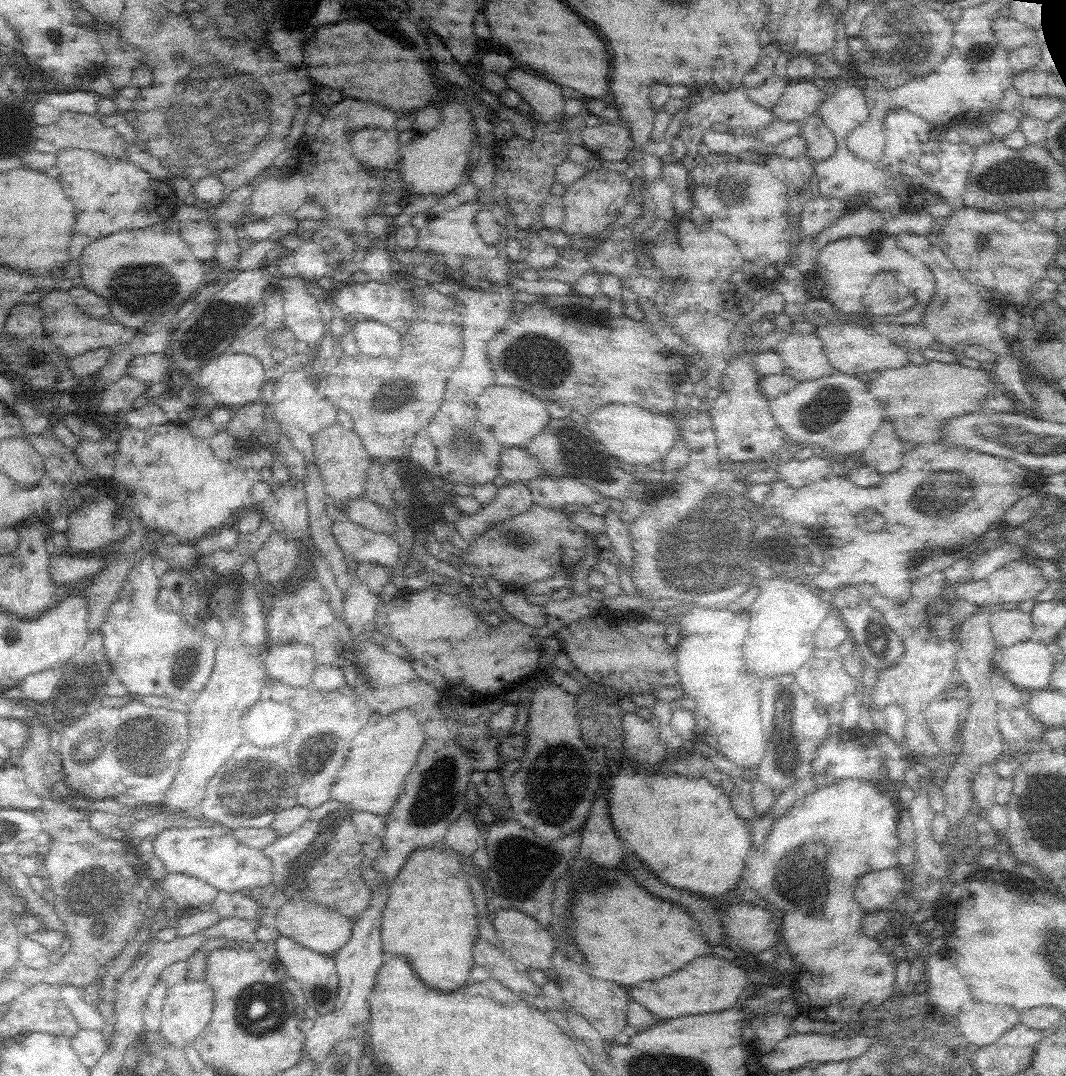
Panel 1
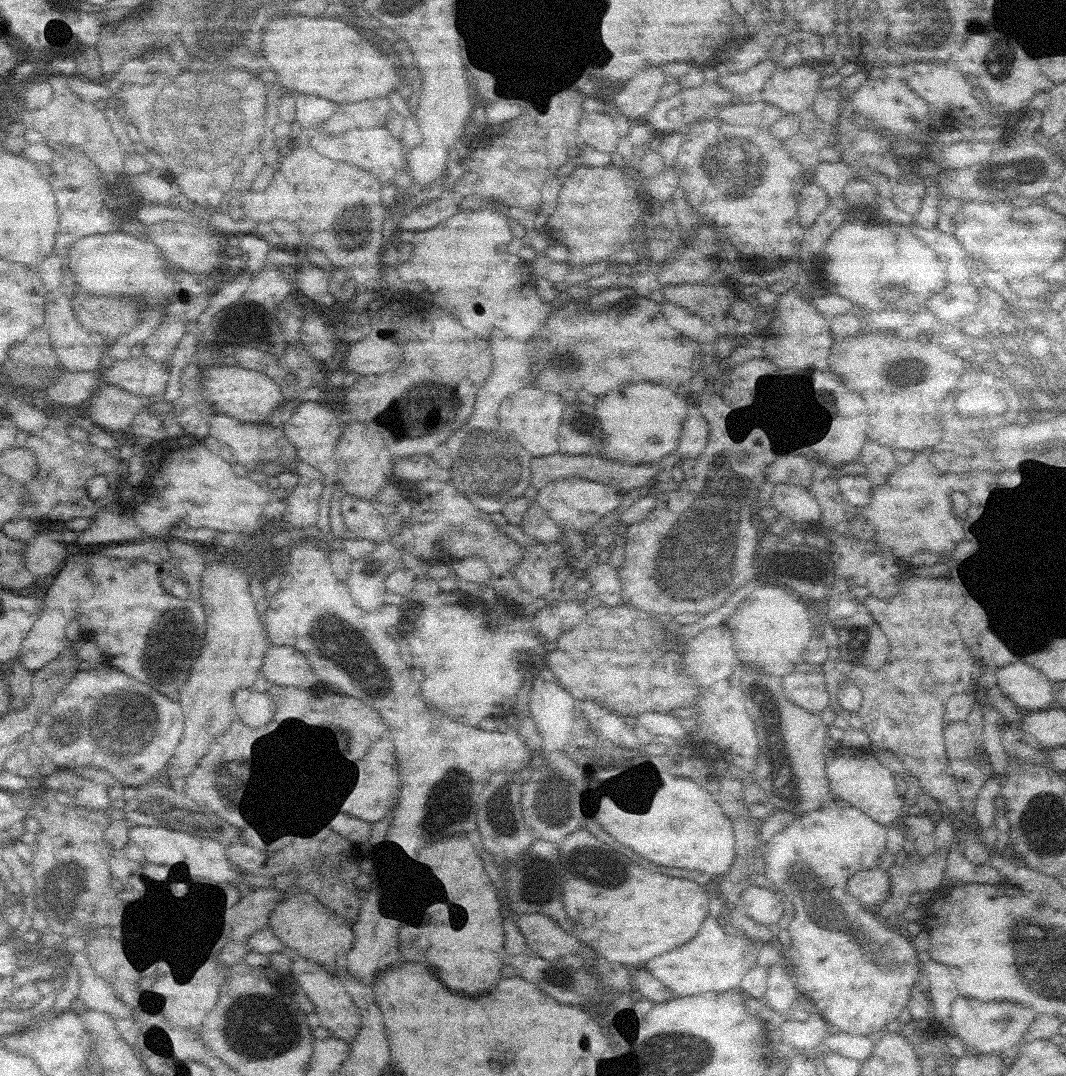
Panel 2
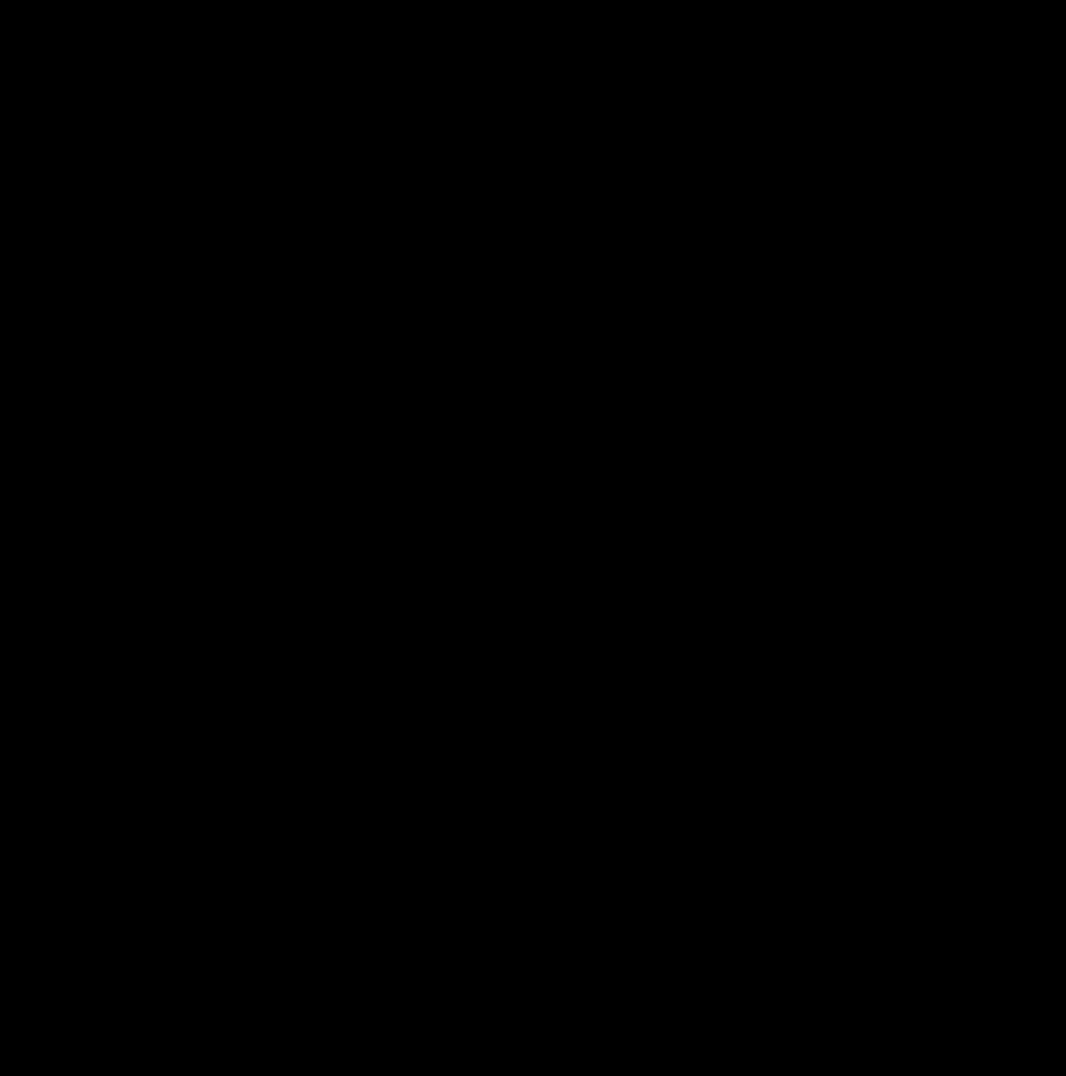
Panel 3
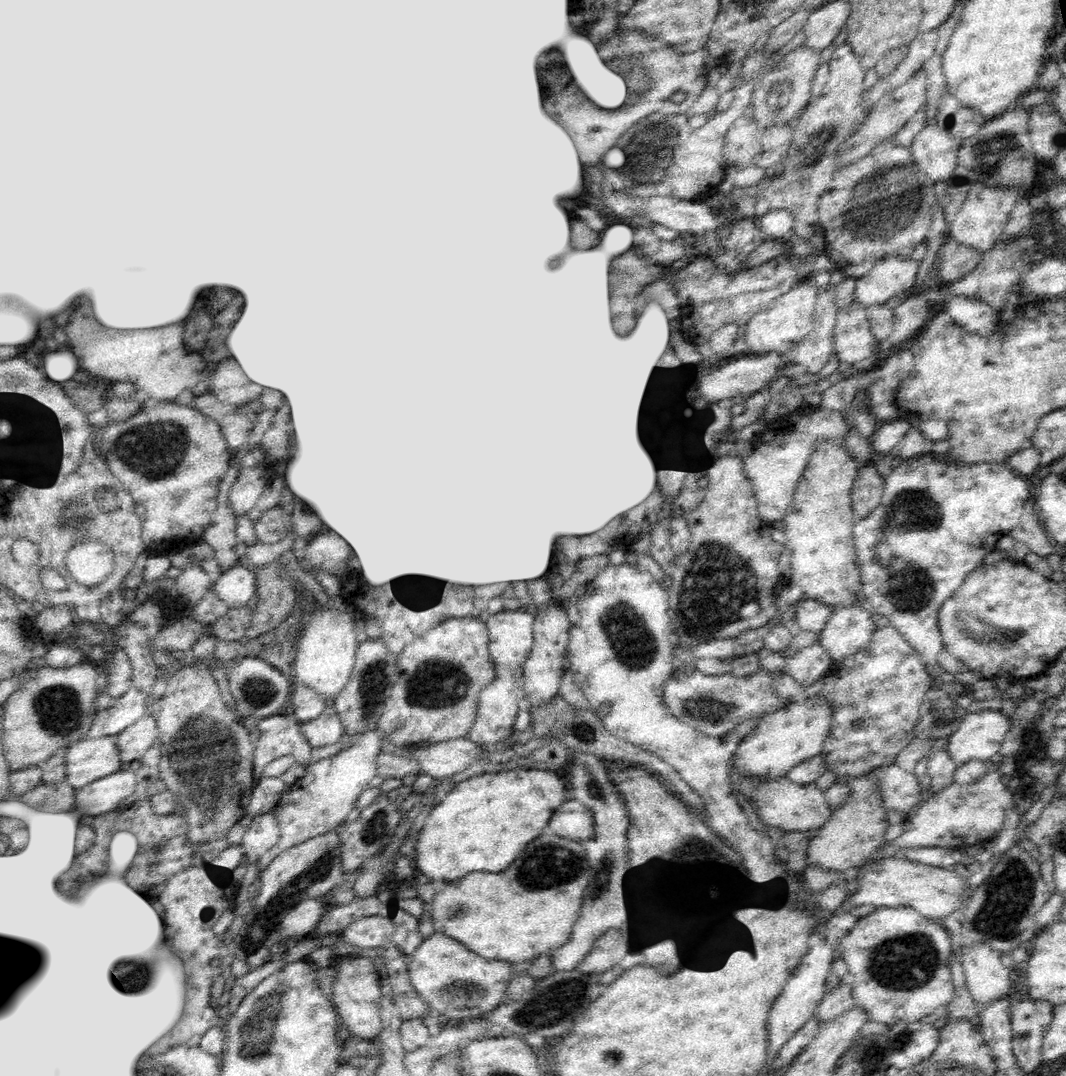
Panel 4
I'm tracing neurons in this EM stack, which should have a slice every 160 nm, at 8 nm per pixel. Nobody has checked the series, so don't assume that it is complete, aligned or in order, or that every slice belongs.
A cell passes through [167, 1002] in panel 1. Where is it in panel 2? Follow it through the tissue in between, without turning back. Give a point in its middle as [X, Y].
[187, 996]

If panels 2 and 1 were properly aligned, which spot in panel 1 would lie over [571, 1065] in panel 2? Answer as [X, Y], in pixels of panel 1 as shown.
[547, 1072]

